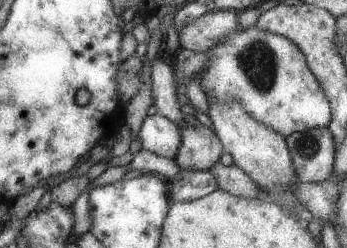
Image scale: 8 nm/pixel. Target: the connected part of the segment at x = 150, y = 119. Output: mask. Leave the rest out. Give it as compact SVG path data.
M159 113L146 116L138 132L142 150L157 156L175 159L180 151L182 129Z

